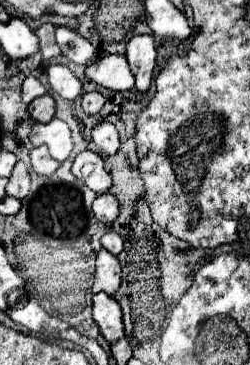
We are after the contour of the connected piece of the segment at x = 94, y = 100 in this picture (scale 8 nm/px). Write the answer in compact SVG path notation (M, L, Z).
M91 91L91 93L85 93L83 95L83 103L81 105L83 105L83 111L85 113L93 115L93 113L99 113L101 111L103 103L105 103L105 97L99 91Z

